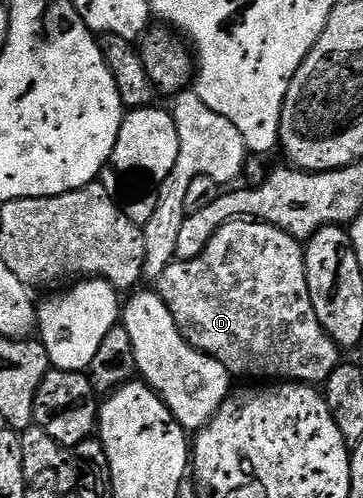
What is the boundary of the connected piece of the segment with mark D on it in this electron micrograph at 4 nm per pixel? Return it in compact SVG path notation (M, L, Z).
M231 217L223 222L227 223L221 224L212 233L211 240L204 245L200 255L195 255L192 259L176 258L158 277L157 293L165 301L169 313L173 313L173 319L177 321L179 331L187 338L191 347L195 347L201 353L221 361L221 365L225 365L225 369L232 377L244 375L247 379L267 379L263 381L286 381L308 385L326 384L327 378L339 368L341 348L339 344L329 338L325 329L317 321L317 313L313 309L313 301L309 297L309 281L305 277L304 244L300 240L294 239L288 231L282 231L280 227L274 227L273 224L258 219Z

